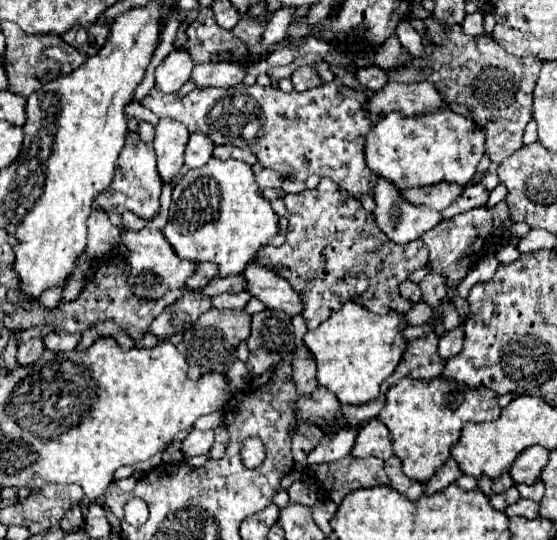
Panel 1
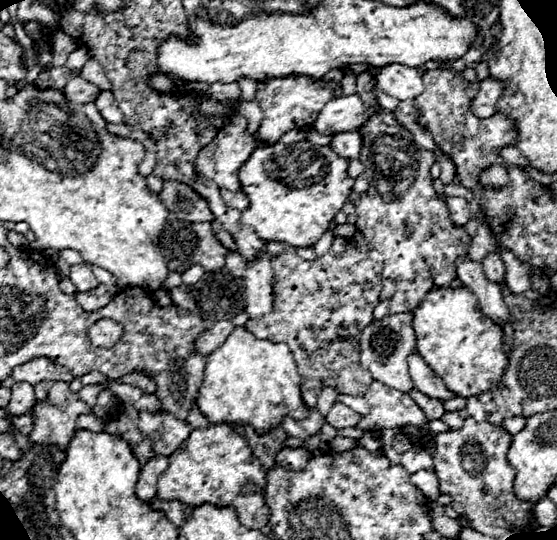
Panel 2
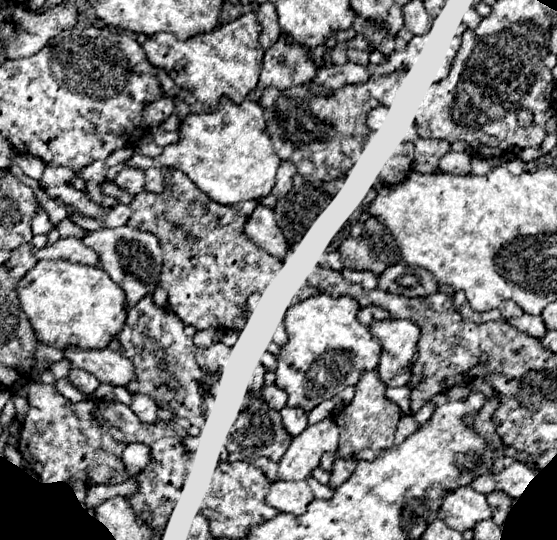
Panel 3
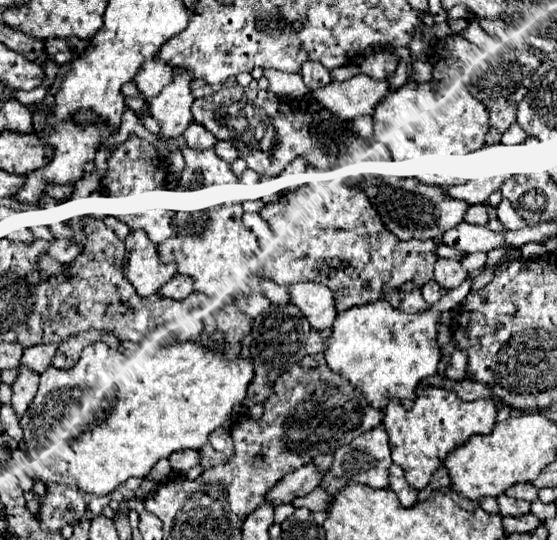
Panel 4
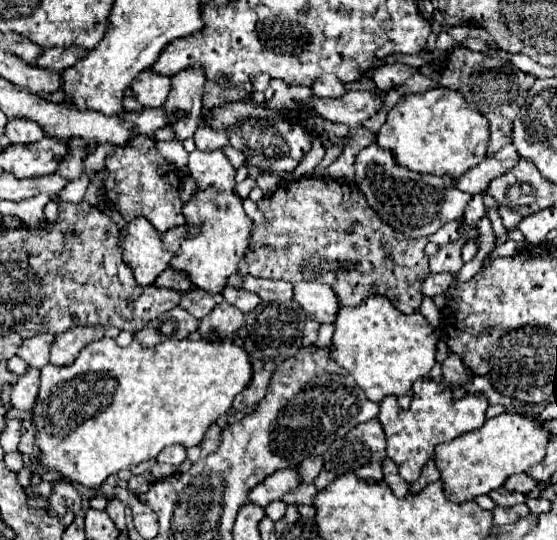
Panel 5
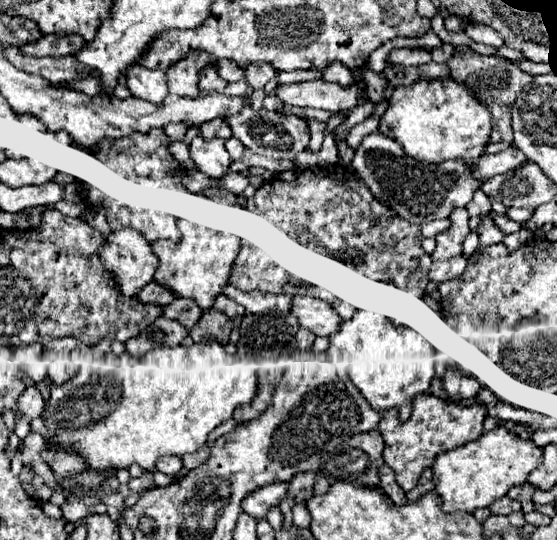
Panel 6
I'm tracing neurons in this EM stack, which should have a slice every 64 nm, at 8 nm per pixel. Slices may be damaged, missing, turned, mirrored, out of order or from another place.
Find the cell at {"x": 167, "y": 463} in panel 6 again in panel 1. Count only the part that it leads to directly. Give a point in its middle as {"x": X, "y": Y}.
{"x": 199, "y": 443}

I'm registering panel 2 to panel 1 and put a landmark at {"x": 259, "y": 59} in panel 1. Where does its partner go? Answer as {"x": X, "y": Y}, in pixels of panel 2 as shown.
{"x": 455, "y": 153}

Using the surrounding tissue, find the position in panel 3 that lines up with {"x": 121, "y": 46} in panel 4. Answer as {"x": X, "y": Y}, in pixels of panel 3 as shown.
{"x": 313, "y": 539}

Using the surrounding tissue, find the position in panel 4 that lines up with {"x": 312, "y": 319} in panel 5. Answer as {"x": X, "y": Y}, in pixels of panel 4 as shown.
{"x": 318, "y": 323}

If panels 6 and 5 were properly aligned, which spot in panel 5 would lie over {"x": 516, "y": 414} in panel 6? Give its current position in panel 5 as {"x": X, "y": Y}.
{"x": 516, "y": 405}

